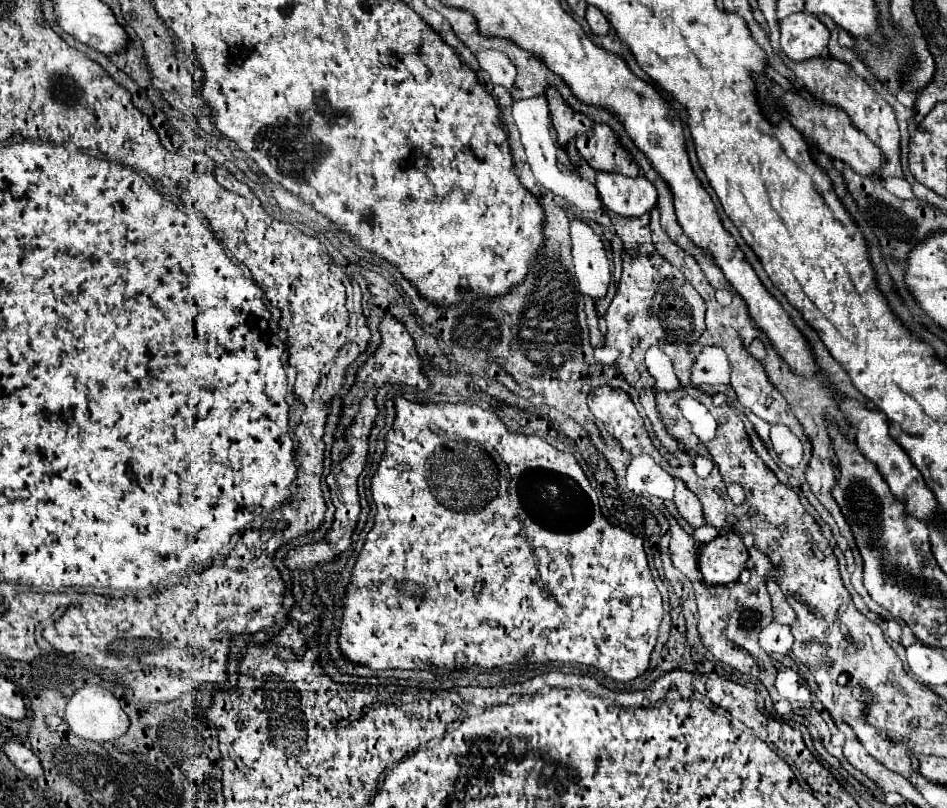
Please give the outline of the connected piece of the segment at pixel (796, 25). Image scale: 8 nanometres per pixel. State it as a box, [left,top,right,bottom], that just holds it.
[780,13,830,61]

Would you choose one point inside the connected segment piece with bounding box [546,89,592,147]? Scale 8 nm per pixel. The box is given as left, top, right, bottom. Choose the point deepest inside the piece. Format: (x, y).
(568, 125)

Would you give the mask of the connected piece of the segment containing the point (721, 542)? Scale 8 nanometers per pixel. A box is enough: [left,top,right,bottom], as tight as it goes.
[698,533,748,585]

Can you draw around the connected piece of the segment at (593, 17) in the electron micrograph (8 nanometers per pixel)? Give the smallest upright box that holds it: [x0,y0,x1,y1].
[586,5,610,35]

